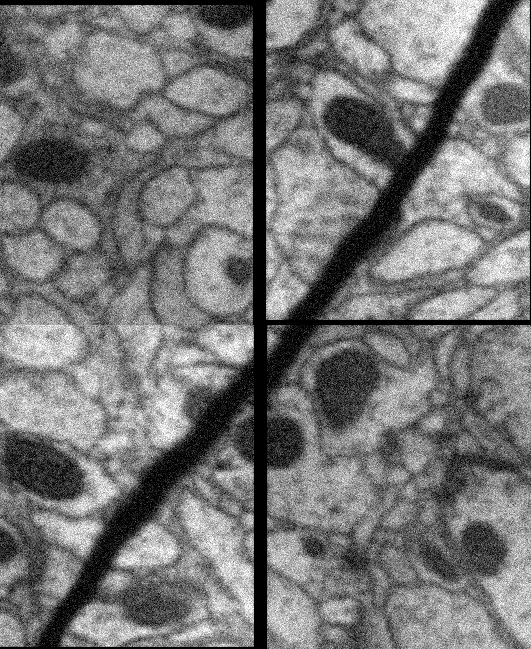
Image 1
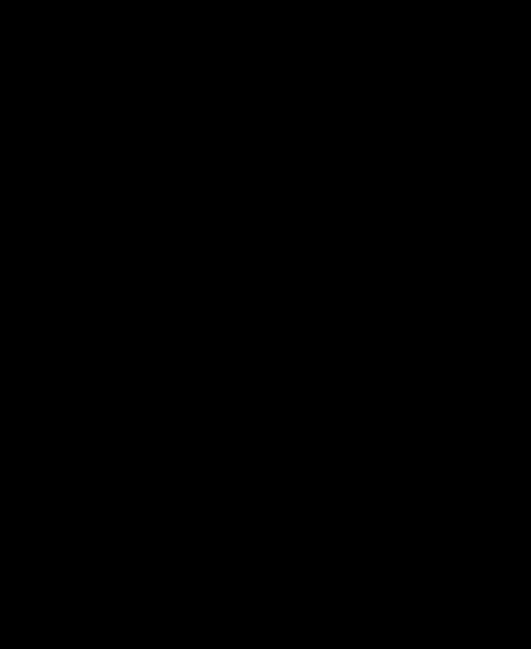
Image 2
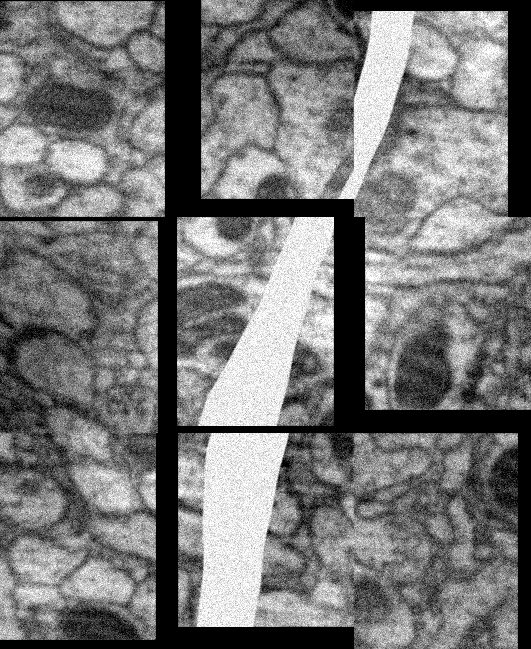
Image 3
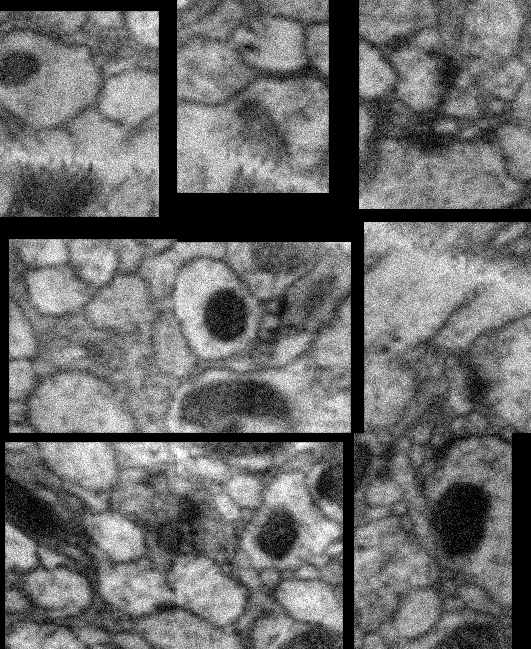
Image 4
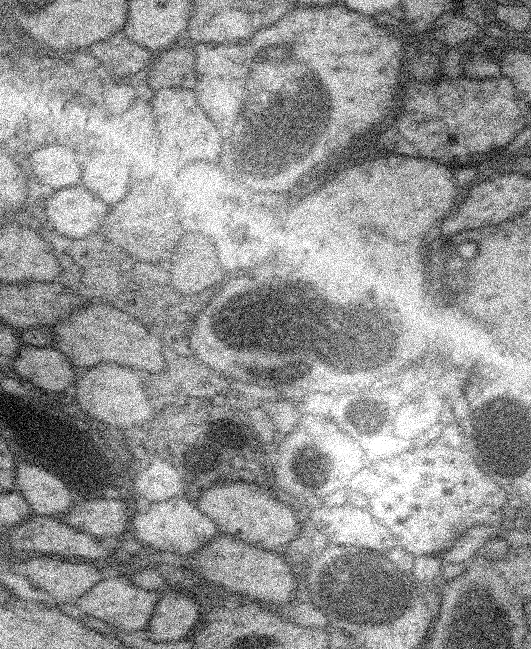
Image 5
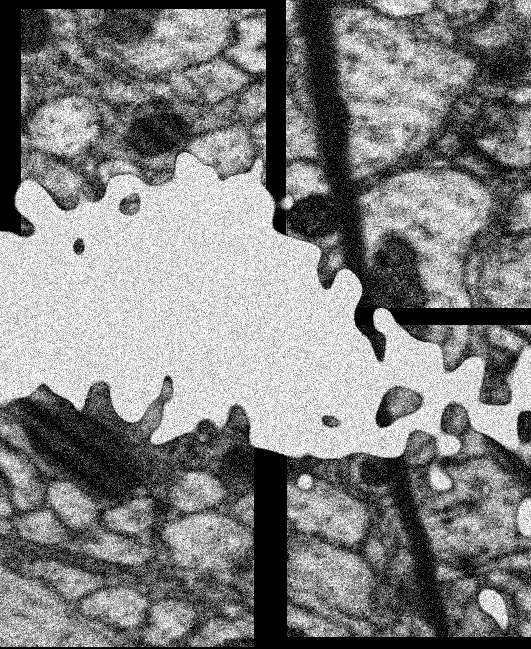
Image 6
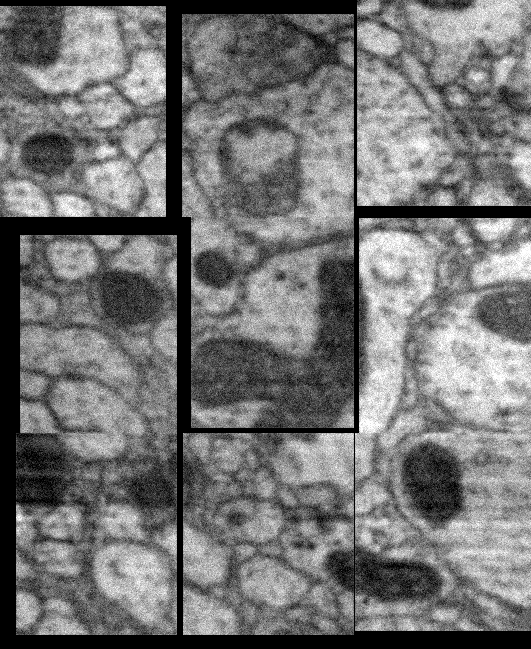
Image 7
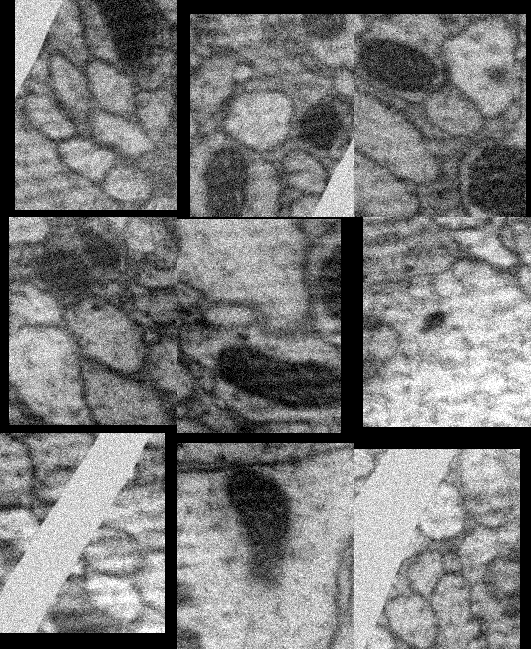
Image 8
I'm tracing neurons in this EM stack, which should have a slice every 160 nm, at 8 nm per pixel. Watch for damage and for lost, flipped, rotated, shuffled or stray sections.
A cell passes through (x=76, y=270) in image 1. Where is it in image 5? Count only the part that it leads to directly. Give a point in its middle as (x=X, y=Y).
(x=144, y=224)

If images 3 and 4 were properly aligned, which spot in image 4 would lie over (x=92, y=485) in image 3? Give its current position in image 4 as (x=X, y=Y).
(x=101, y=569)

